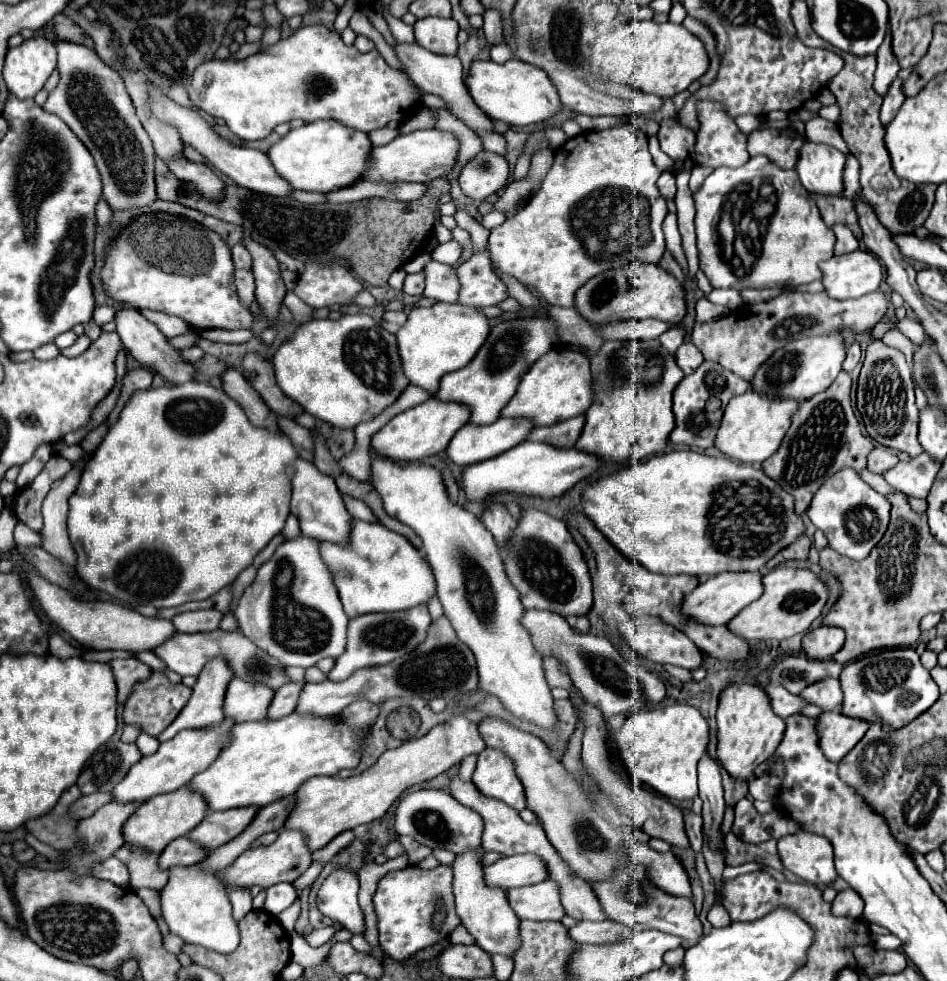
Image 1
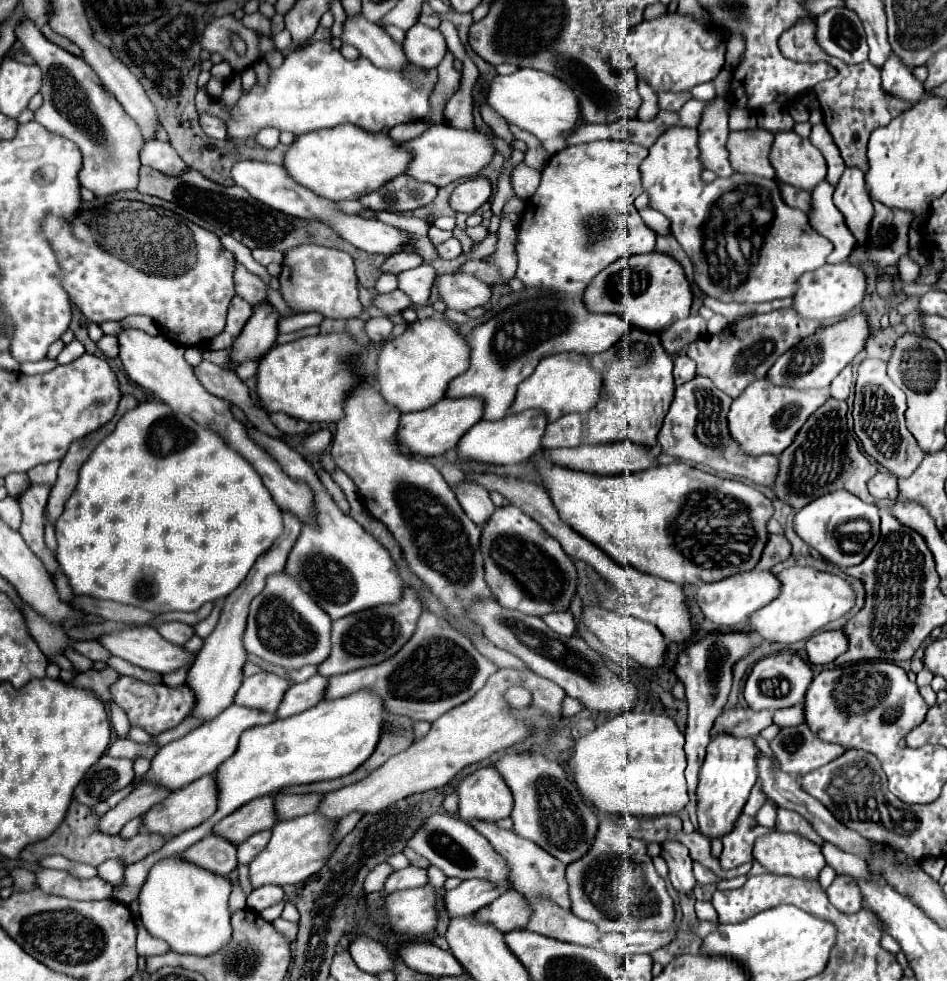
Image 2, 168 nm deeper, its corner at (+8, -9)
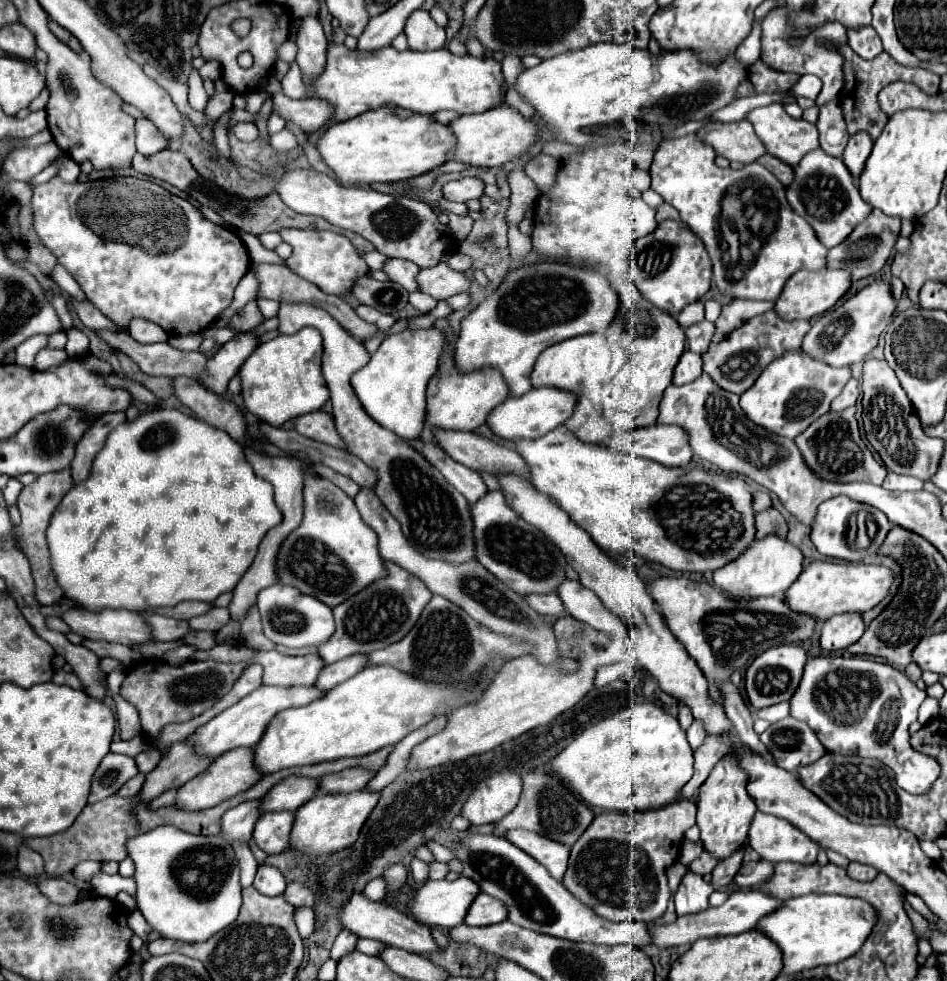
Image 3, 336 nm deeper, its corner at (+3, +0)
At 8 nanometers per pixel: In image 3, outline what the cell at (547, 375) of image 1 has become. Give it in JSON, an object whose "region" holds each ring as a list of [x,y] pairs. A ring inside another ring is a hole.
{"region":[[[587,334],[563,340],[547,348],[535,362],[535,368],[531,372],[531,384],[533,388],[551,386],[557,390],[565,390],[577,398],[587,398],[593,404],[595,412],[605,420],[605,416],[601,414],[601,390],[619,374],[623,366],[625,364],[611,364],[611,350],[603,334]]]}

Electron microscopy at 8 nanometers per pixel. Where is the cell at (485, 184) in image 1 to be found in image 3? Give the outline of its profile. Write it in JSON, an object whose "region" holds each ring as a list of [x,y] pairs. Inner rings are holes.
{"region":[[[461,178],[461,180],[447,182],[443,186],[443,196],[451,202],[467,202],[467,200],[473,200],[473,198],[481,198],[483,190],[485,190],[485,184],[481,184],[481,180]]]}

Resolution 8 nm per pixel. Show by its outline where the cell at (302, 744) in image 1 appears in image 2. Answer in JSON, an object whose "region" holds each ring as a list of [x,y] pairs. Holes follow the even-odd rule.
{"region":[[[360,689],[348,697],[330,699],[330,701],[324,699],[318,705],[298,715],[292,715],[288,719],[278,719],[268,725],[252,727],[244,731],[236,753],[230,759],[226,759],[216,771],[218,811],[210,819],[206,819],[202,825],[176,835],[168,845],[164,845],[160,853],[152,853],[144,861],[128,865],[124,869],[124,881],[114,887],[112,899],[124,905],[130,905],[132,901],[136,901],[146,881],[148,869],[158,859],[166,855],[184,853],[190,845],[210,835],[212,827],[220,819],[234,813],[244,803],[262,795],[278,793],[282,787],[288,787],[288,785],[328,781],[328,779],[336,779],[336,777],[352,773],[358,765],[362,765],[374,753],[380,741],[384,723],[386,723],[384,701],[372,689]]]}

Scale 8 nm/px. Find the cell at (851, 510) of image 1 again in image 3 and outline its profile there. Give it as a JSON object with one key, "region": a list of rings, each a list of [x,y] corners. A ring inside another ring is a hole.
{"region":[[[835,496],[835,498],[829,498],[829,500],[825,500],[825,502],[819,504],[817,516],[815,516],[813,524],[811,524],[811,542],[815,544],[815,548],[817,548],[823,556],[831,556],[831,558],[847,560],[847,562],[861,562],[861,560],[873,556],[873,554],[879,550],[879,546],[883,544],[885,534],[889,532],[889,528],[891,528],[891,526],[889,526],[889,522],[887,522],[885,514],[879,512],[877,508],[873,508],[873,506],[869,506],[869,504],[863,504],[863,502],[855,502],[855,500],[847,498],[847,496]],[[857,512],[867,512],[867,514],[871,514],[873,520],[875,520],[875,526],[877,526],[875,534],[869,536],[871,544],[869,544],[867,548],[853,548],[853,546],[849,544],[849,540],[847,540],[847,534],[849,534],[849,518],[851,518],[853,514],[857,514]]]}

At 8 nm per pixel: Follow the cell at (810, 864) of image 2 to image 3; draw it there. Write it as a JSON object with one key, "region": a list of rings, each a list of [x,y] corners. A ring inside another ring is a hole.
{"region":[[[757,812],[753,818],[753,824],[749,828],[749,846],[763,858],[769,862],[781,862],[781,860],[789,860],[789,862],[797,862],[797,864],[815,864],[817,862],[817,854],[821,850],[821,846],[811,840],[809,836],[805,836],[799,828],[795,828],[793,824],[789,824],[783,818],[765,814],[765,812]]]}

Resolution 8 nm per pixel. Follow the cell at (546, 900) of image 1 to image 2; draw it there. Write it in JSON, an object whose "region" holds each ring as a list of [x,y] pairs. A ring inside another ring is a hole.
{"region":[[[510,891],[476,911],[474,919],[480,923],[488,923],[502,933],[508,933],[512,929],[524,927],[524,921],[528,921],[528,905],[524,905],[524,897],[520,893]]]}

